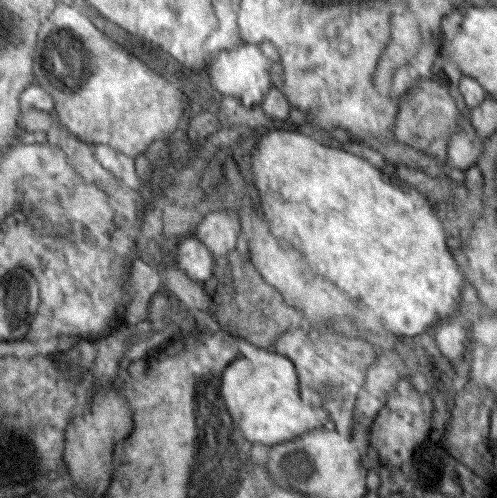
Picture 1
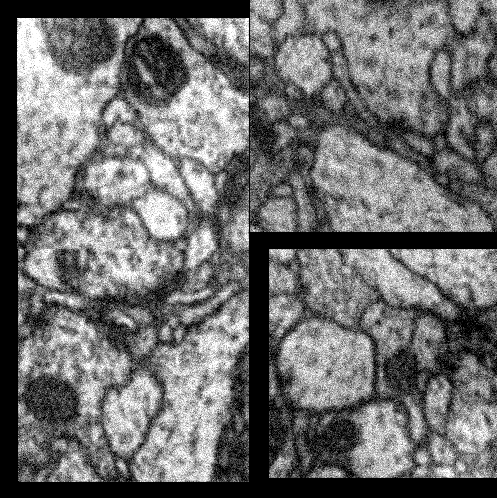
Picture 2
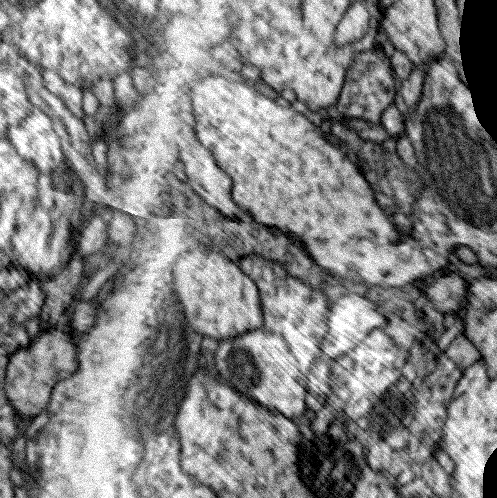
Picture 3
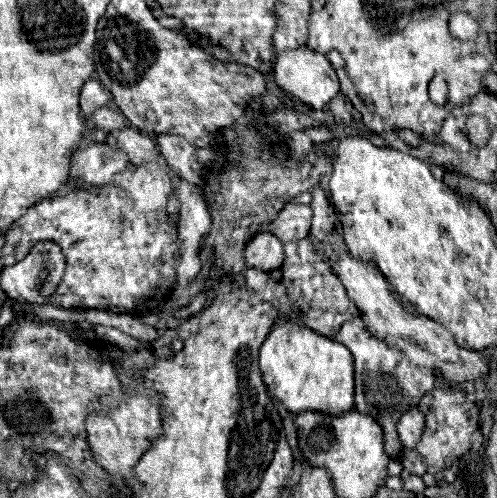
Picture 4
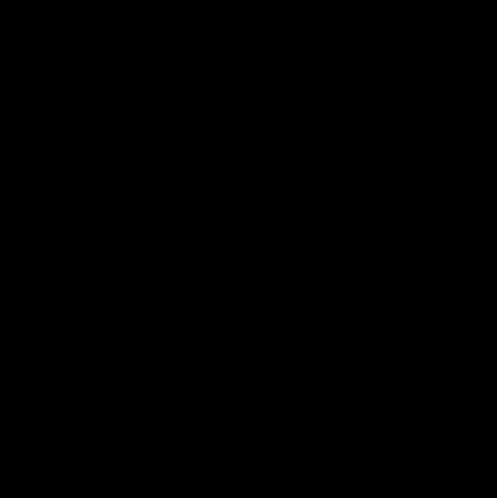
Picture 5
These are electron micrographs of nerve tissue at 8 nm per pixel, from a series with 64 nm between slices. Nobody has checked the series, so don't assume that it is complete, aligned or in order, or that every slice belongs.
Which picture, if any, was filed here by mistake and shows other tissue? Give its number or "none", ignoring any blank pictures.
none

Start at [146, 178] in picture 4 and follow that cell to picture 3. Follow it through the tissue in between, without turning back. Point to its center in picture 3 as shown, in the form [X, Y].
[37, 140]

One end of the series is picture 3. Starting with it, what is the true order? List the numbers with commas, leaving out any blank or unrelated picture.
3, 1, 2, 4

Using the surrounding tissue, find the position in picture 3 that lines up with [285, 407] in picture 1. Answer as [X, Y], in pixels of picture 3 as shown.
[232, 305]

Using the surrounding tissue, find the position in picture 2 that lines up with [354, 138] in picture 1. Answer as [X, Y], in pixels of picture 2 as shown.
[409, 142]

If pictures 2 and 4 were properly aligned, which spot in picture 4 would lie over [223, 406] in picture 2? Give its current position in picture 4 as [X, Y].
[227, 410]

